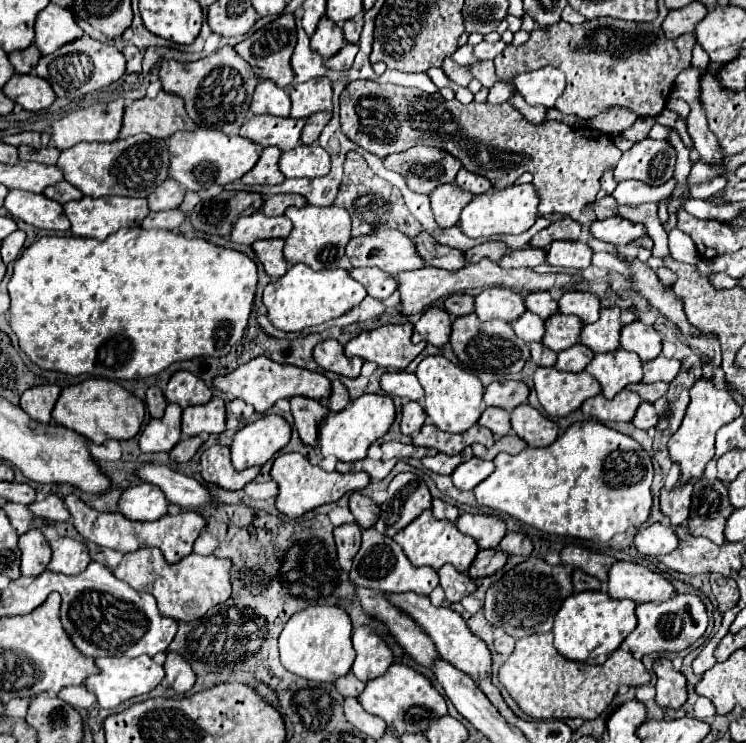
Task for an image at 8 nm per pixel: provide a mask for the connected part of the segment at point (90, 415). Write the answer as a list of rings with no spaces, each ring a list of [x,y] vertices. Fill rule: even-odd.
[[[91,377],[79,385],[65,387],[53,409],[55,423],[73,429],[75,433],[83,435],[93,443],[105,443],[107,439],[117,439],[117,441],[131,439],[139,433],[143,419],[145,419],[145,405],[141,399],[125,391],[115,381],[99,377]]]

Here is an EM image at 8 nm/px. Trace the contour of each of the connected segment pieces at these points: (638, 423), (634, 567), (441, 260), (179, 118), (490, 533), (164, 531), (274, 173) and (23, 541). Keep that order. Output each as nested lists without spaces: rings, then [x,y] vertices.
[[[641,403],[635,417],[633,417],[633,425],[637,429],[651,429],[657,425],[657,421],[659,421],[659,417],[657,417],[655,407],[651,403]]]
[[[617,561],[609,569],[607,595],[615,599],[631,599],[635,603],[661,603],[673,597],[673,593],[675,589],[665,577],[649,571],[643,565]]]
[[[421,231],[415,239],[415,249],[417,255],[431,267],[439,267],[439,269],[447,269],[447,271],[457,271],[461,267],[467,265],[463,253],[459,253],[457,249],[447,249],[445,245],[439,245],[427,231]]]
[[[159,91],[155,99],[143,97],[125,107],[123,129],[119,139],[147,133],[155,139],[167,139],[177,131],[191,131],[195,123],[187,117],[183,99]]]
[[[463,513],[457,519],[457,529],[463,535],[473,537],[481,549],[497,547],[505,535],[505,521],[495,515],[471,515]]]
[[[67,495],[63,501],[73,517],[73,525],[77,533],[85,541],[91,541],[91,543],[97,543],[99,547],[109,547],[121,553],[129,553],[141,547],[157,547],[163,551],[163,557],[167,563],[177,563],[185,555],[189,555],[193,551],[195,539],[201,535],[201,531],[207,525],[207,519],[199,511],[193,511],[193,509],[181,509],[175,515],[167,513],[157,521],[139,523],[139,521],[127,521],[125,517],[119,517],[119,513],[99,513],[87,507],[77,495]]]
[[[263,149],[261,157],[257,161],[257,165],[245,173],[245,177],[241,177],[241,183],[245,185],[279,185],[283,183],[283,175],[279,173],[279,149]]]
[[[31,529],[25,535],[21,535],[19,549],[23,553],[21,573],[25,577],[37,577],[47,569],[47,565],[51,561],[51,547],[45,541],[41,529]]]

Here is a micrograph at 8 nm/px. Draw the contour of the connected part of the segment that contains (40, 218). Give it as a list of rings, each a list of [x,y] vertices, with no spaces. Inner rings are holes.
[[[9,191],[3,205],[11,217],[21,219],[29,225],[49,231],[67,231],[69,221],[63,213],[63,207],[57,201],[51,201],[43,195],[27,193],[27,191]]]

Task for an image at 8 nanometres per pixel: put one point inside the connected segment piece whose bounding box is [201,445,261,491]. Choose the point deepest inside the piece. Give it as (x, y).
(216, 468)

